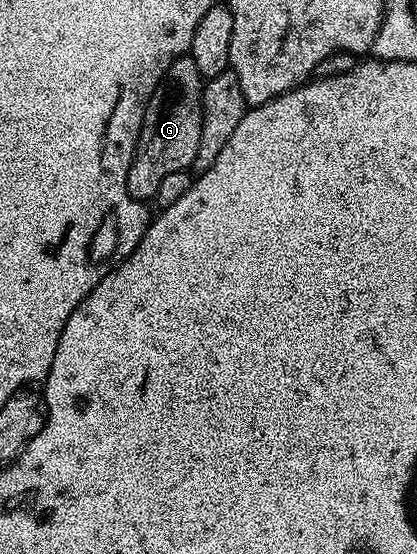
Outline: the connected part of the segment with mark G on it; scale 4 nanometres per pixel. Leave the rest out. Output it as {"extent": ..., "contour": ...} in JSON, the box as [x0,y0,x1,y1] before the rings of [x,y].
{"extent":[128,55,205,202],"contour":[[[185,55],[168,68],[160,81],[160,88],[152,94],[144,123],[139,128],[140,142],[136,145],[128,172],[128,194],[137,201],[151,202],[164,176],[173,171],[192,169],[198,155],[198,142],[202,140],[205,80],[192,56]]]}

